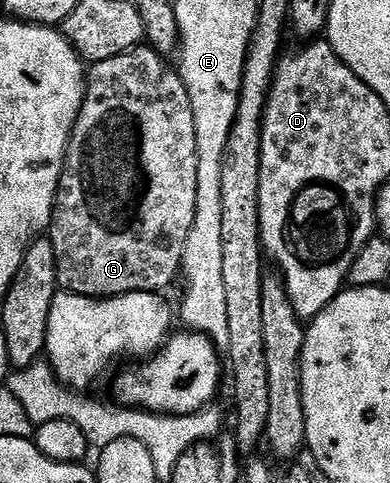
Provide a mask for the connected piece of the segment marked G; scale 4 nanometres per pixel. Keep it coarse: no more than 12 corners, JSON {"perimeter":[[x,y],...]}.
{"perimeter":[[147,45],[91,64],[56,285],[167,292],[198,199],[190,93]]}

